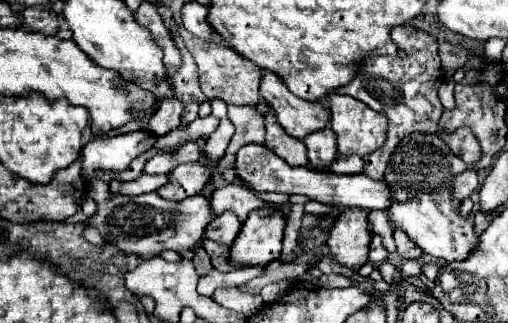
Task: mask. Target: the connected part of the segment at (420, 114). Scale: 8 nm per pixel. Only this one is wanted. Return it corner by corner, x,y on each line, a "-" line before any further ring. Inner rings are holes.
407,24
395,28
393,42
405,50
407,54
405,58
397,56
369,58
367,66
363,66
363,74
359,74
359,78
355,78
351,86
343,86
343,90
337,90
337,94
353,96
371,108
385,108
383,112
389,118
387,140
379,150
375,150
375,154
363,158
365,160
363,174
375,180
383,178
389,156
393,154
395,146
403,140
403,136
409,136
411,132
437,132
437,122
443,112
443,106
437,96
437,88
443,82
443,72
437,54
437,42
433,40
433,36

